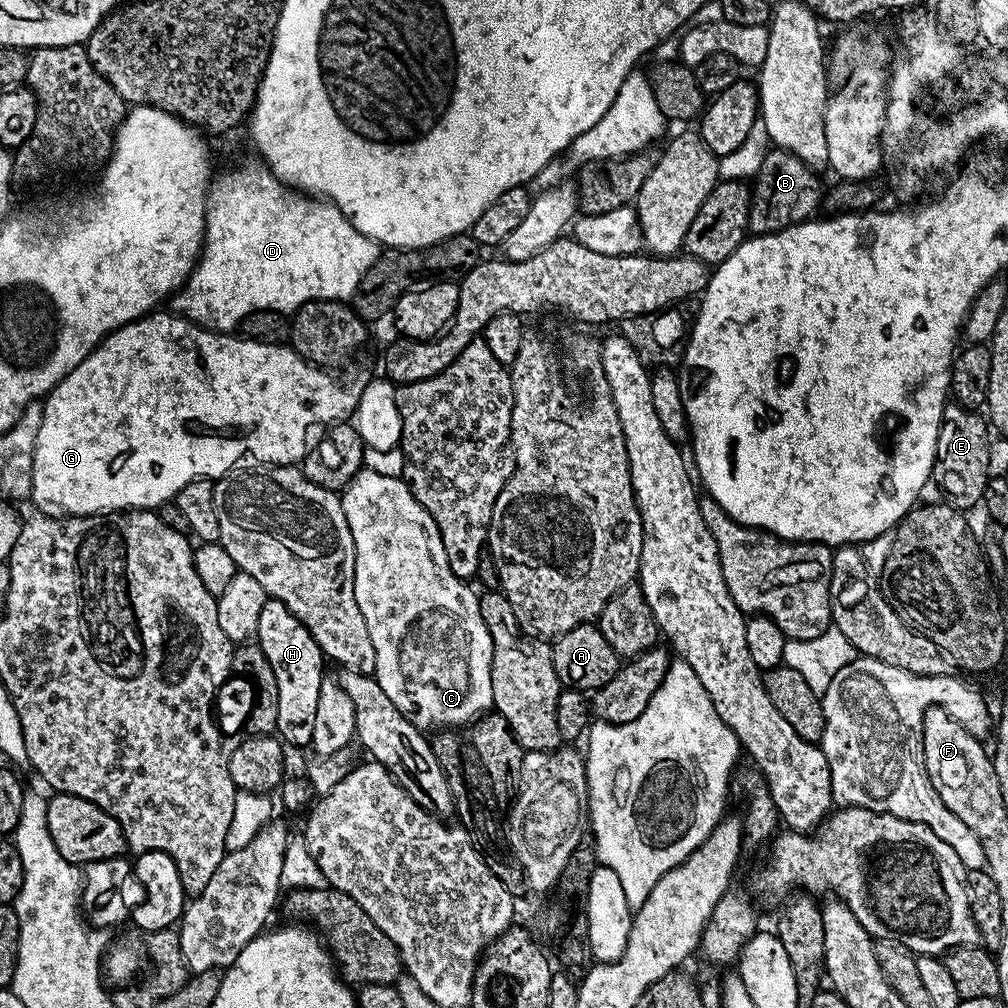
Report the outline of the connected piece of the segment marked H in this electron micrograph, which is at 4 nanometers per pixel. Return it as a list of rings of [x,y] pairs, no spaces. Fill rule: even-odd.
[[[271,598],[265,599],[264,605],[262,606],[262,614],[258,614],[258,626],[256,627],[254,640],[255,643],[259,644],[262,654],[266,654],[266,658],[270,662],[270,670],[274,670],[274,678],[278,678],[278,722],[276,723],[276,732],[278,733],[279,739],[283,741],[285,745],[291,746],[291,744],[293,744],[296,748],[302,747],[303,744],[304,747],[311,745],[312,735],[314,734],[314,713],[318,710],[318,690],[322,686],[322,682],[326,675],[326,669],[323,668],[323,664],[326,664],[324,653],[320,651],[318,642],[314,642],[310,630],[306,630],[304,623],[282,602],[278,602]]]

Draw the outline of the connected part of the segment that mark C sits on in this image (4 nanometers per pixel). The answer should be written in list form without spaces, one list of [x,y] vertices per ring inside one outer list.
[[[364,468],[343,489],[340,496],[342,510],[346,514],[346,522],[350,526],[350,534],[354,534],[354,550],[356,565],[354,566],[354,598],[358,602],[358,610],[362,610],[362,618],[368,627],[368,637],[376,651],[375,677],[378,686],[386,693],[386,698],[398,706],[398,710],[421,730],[456,730],[467,726],[473,720],[485,715],[492,708],[492,639],[490,630],[486,630],[486,622],[482,622],[480,597],[468,589],[469,585],[460,580],[454,570],[450,570],[450,562],[446,562],[446,550],[442,546],[442,534],[438,534],[438,526],[434,518],[424,507],[412,497],[412,491],[401,477],[374,474],[374,470]]]

